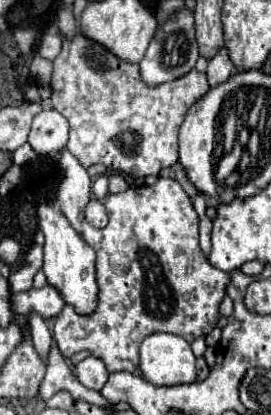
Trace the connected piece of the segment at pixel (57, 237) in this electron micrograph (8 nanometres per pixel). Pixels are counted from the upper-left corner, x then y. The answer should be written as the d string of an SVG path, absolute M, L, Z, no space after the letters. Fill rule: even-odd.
M42 199L37 207L38 228L44 233L44 273L52 287L60 291L64 301L78 309L78 313L92 313L96 305L96 271L94 261L96 253L94 249L72 229L66 215L60 211L54 199Z

